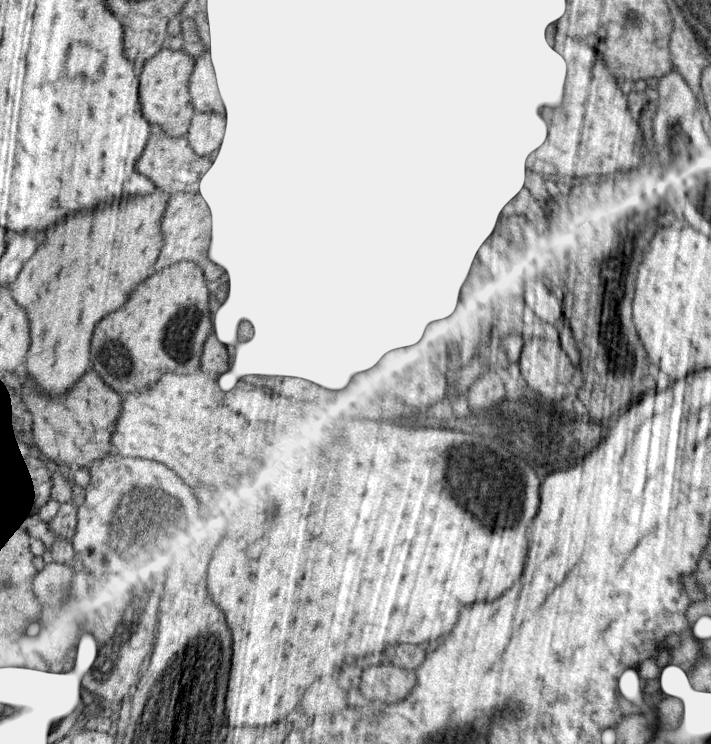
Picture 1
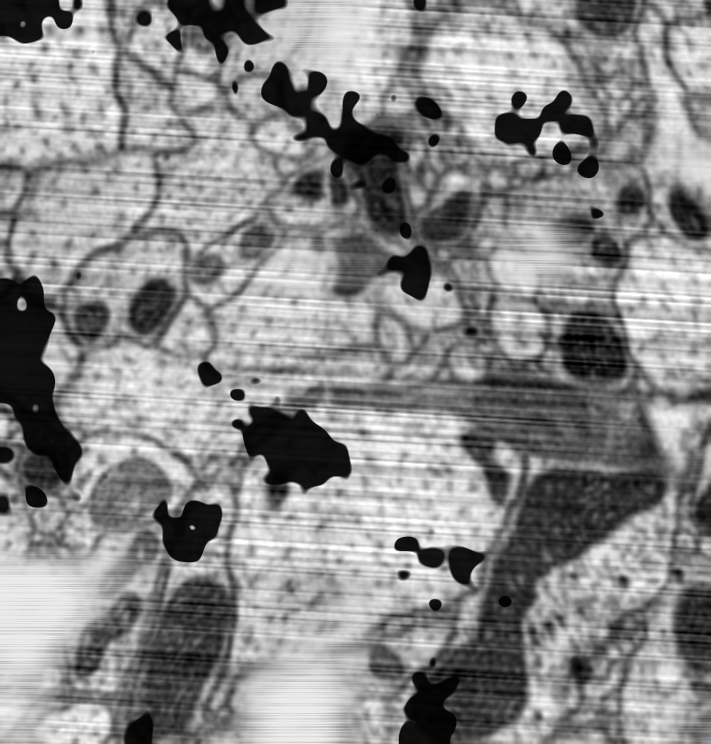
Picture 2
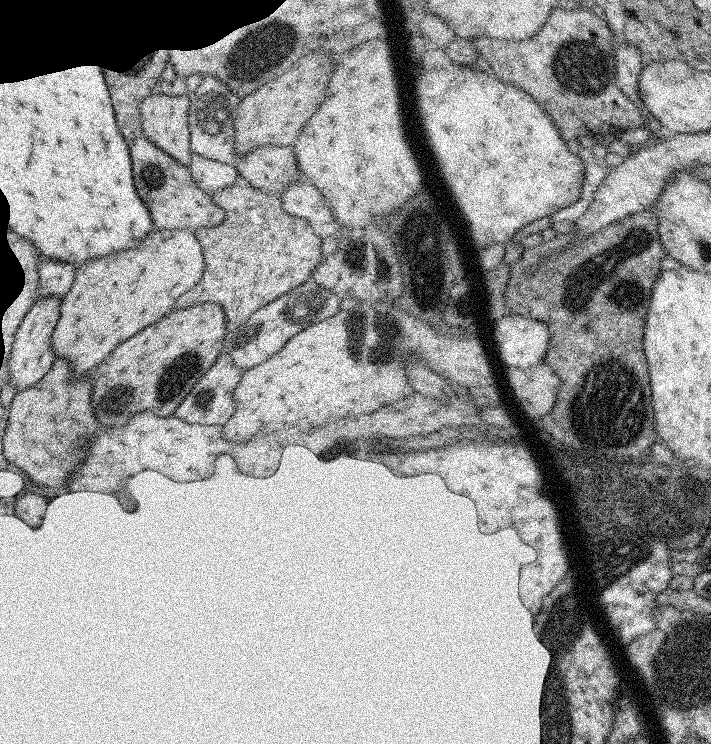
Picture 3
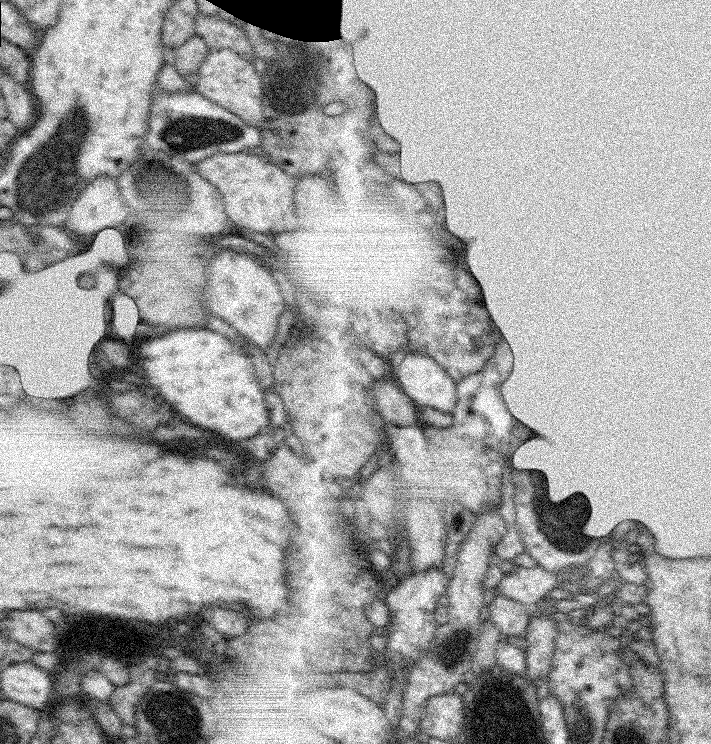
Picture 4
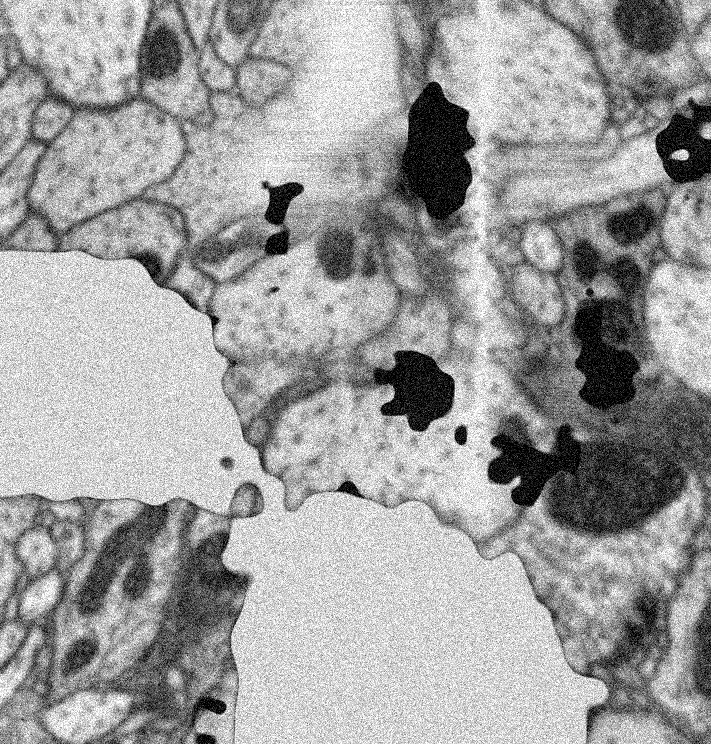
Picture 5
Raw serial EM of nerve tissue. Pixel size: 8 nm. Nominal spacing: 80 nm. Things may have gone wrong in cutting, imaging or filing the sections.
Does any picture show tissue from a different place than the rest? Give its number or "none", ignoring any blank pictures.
4

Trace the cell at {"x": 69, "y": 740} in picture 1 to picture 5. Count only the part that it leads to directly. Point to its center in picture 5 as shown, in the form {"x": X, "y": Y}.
{"x": 81, "y": 717}

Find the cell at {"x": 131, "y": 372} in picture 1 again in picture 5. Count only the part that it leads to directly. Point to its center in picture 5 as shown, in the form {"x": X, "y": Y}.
{"x": 126, "y": 252}

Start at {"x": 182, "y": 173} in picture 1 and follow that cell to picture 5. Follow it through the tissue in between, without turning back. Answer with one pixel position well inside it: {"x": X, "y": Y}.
{"x": 183, "y": 95}

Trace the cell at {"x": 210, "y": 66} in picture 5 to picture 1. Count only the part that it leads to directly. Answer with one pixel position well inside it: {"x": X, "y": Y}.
{"x": 207, "y": 131}

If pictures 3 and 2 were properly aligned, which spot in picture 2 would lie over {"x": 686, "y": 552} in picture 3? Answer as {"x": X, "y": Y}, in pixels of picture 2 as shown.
{"x": 682, "y": 501}

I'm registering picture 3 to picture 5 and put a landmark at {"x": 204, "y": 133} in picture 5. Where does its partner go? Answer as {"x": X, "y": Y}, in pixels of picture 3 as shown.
{"x": 218, "y": 228}

